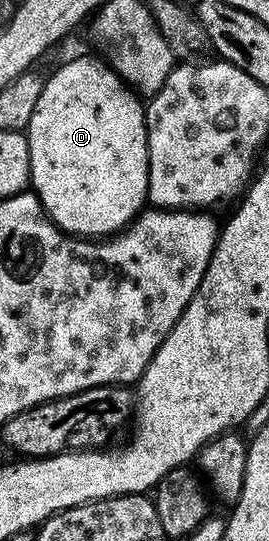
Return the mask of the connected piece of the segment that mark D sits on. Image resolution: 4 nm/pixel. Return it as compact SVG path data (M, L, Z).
M79 56L68 64L63 64L52 76L48 75L43 82L41 98L37 98L37 106L33 106L33 114L29 118L29 126L25 135L29 142L29 166L31 167L30 187L33 189L49 219L68 236L80 238L106 238L122 232L147 204L147 183L149 182L149 162L147 161L147 113L142 99L124 84L111 65L102 59L94 60L91 56Z

